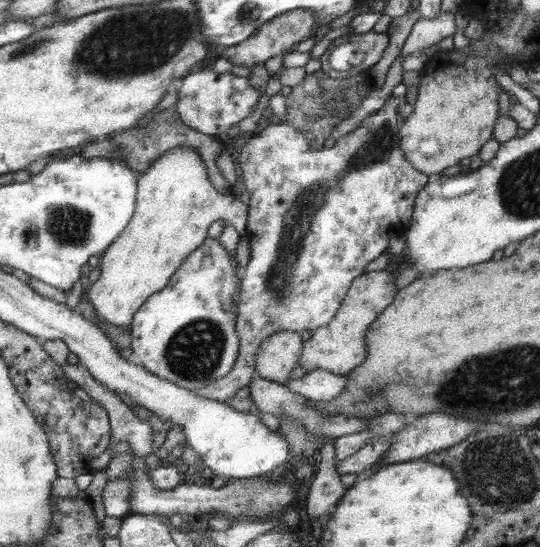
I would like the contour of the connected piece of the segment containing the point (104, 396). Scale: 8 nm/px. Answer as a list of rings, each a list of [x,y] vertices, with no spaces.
[[[67,362],[62,365],[62,370],[66,370],[67,377],[72,380],[72,382],[77,383],[81,389],[94,400],[100,407],[108,411],[108,426],[110,429],[110,440],[109,445],[106,447],[102,454],[92,458],[90,461],[90,473],[93,475],[98,472],[101,468],[105,468],[109,462],[109,455],[115,453],[114,448],[119,444],[119,442],[128,442],[131,452],[140,457],[144,457],[150,452],[151,441],[150,435],[152,435],[152,426],[145,418],[142,417],[141,413],[138,410],[128,408],[114,392],[106,389],[104,386],[98,384],[93,375],[86,370],[84,365],[77,363],[76,365],[69,365]]]

